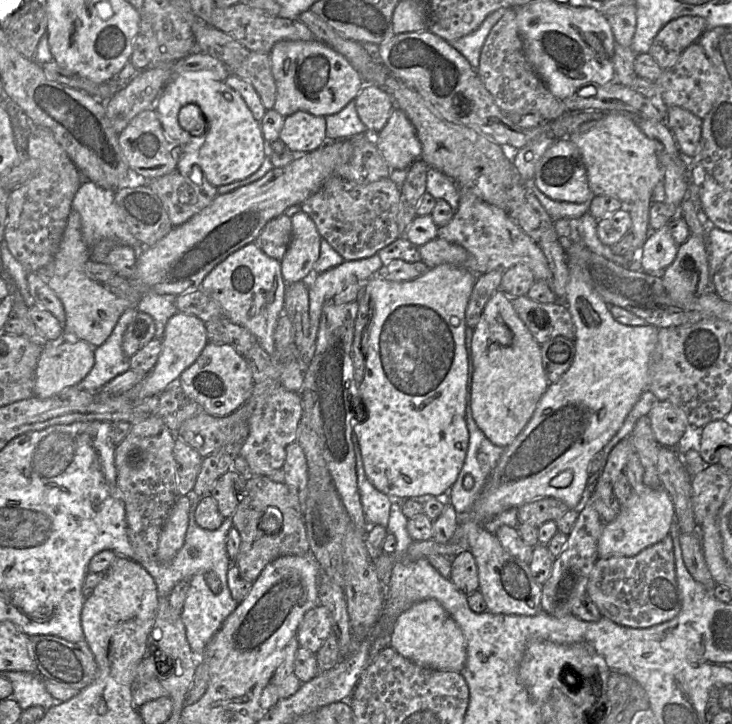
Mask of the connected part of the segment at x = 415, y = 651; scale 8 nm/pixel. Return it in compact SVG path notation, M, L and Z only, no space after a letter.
M435 599L417 602L397 617L389 646L413 663L436 670L461 672L467 658L466 639L461 628Z

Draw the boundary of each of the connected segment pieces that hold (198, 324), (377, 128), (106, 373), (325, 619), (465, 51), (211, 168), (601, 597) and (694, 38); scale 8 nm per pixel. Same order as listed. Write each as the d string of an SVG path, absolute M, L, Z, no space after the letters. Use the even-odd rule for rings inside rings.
M177 312L165 326L162 350L156 365L142 381L122 395L134 402L162 392L177 382L180 375L199 358L208 343L205 323L196 316Z
M372 84L363 86L355 102L357 113L370 134L378 134L383 129L394 109L389 93Z
M128 308L120 316L110 336L103 344L100 346L89 345L94 353L95 362L82 383L76 387L96 393L113 378L130 369L131 357L124 354L122 339L127 326L137 313L137 308Z
M319 602L305 614L296 637L300 647L317 653L332 632L332 613L326 605Z
M500 8L496 10L488 15L475 31L449 42L454 49L467 59L474 69L477 69L479 66L481 49L489 32L507 10L508 8Z
M184 71L175 75L165 84L153 108L166 140L180 149L176 171L184 177L190 178L192 166L197 165L203 181L220 187L255 173L268 154L260 121L254 119L239 93L211 71ZM187 104L197 105L206 120L206 130L202 135L192 135L179 125L178 113Z
M668 534L635 556L599 558L590 574L586 591L602 616L622 626L648 628L673 619L680 612L682 596L676 580L672 537Z
M700 16L674 19L658 32L648 53L663 70L668 69L689 45L698 41L705 30L706 21Z

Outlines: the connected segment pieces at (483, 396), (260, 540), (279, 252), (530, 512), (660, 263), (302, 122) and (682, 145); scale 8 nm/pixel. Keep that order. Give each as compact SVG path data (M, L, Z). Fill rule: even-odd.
M501 289L486 303L472 335L471 409L473 419L494 444L508 447L532 418L549 386L541 345L516 313L512 298Z
M264 475L248 476L244 491L231 519L232 525L239 531L241 537L239 553L233 563L237 564L242 576L251 582L258 578L268 563L278 557L310 554L301 506L284 482L275 482ZM270 507L279 509L283 519L281 529L271 535L266 534L260 528L261 518Z
M284 213L268 221L254 243L268 257L282 261L291 239L291 218Z
M542 498L517 508L519 524L529 524L539 528L548 520L557 520L569 510L561 500L555 498Z
M669 225L651 231L639 251L642 272L662 277L664 270L674 262L678 248L679 245L672 237Z
M297 111L284 118L279 140L294 154L312 152L328 141L326 119L306 111Z
M667 107L666 126L671 130L682 155L691 159L701 138L702 119L680 107Z

